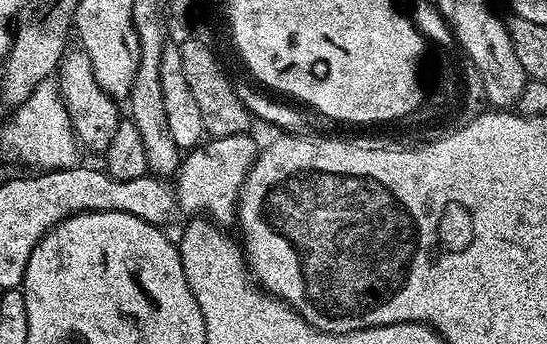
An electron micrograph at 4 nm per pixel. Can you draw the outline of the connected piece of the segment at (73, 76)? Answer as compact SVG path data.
M81 49L67 50L66 54L62 56L62 61L58 64L56 72L56 84L63 105L66 106L77 142L83 148L86 146L90 151L104 153L120 122L119 104L102 88L98 78L94 76L90 59Z

